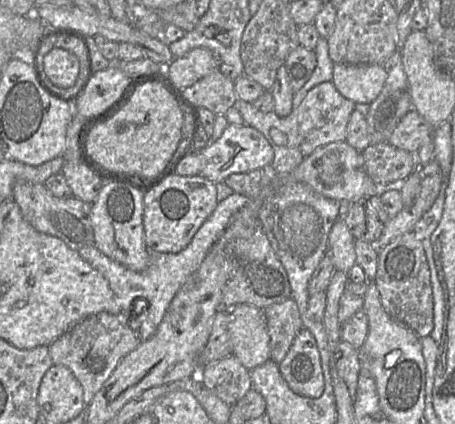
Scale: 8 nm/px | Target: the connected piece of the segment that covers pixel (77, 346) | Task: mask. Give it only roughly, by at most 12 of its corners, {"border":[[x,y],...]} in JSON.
{"border":[[99,312],[48,347],[88,406],[140,342],[123,313]]}

